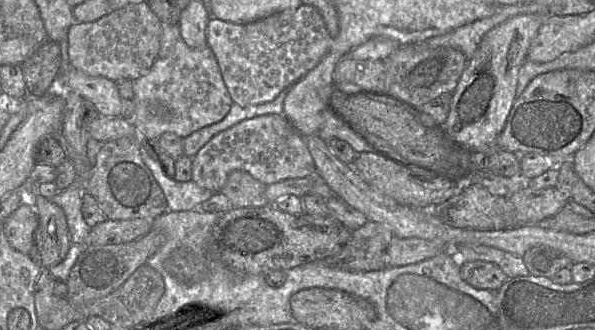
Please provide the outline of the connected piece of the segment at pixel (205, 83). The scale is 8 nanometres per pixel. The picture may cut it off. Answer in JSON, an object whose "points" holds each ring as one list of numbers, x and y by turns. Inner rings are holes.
{"points":[[161,23,158,55,149,72,133,80,132,85,135,96,135,112,131,122,138,134,148,139,156,139,164,132,174,133,184,138,202,127,222,120,233,104,212,50,208,45,189,47,181,36,178,23]]}

